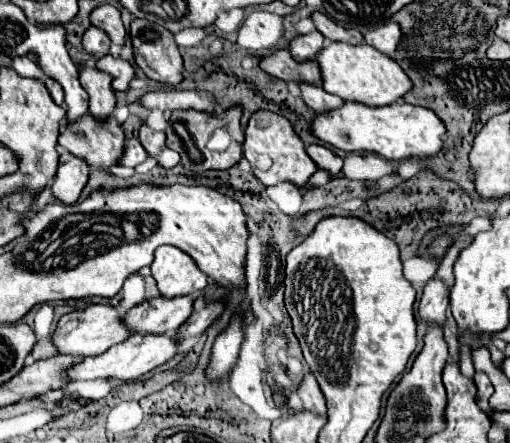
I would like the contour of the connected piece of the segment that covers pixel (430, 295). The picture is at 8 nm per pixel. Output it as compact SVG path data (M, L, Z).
M432 278L422 294L420 300L420 316L432 324L444 324L444 314L450 302L450 288L440 280L440 278Z

